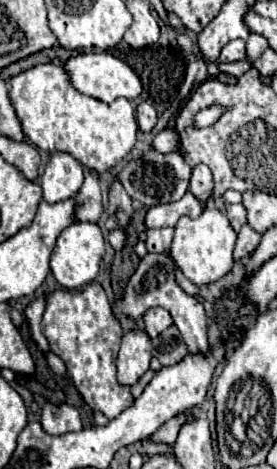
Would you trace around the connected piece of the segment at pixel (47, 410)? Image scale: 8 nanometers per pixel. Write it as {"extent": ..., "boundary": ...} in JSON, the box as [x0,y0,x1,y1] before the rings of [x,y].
{"extent":[40,403,82,435],"boundary":[[[46,403],[42,407],[42,417],[40,417],[42,429],[50,435],[60,435],[68,431],[80,431],[82,429],[82,419],[80,413],[76,411],[74,405],[54,405]]]}

